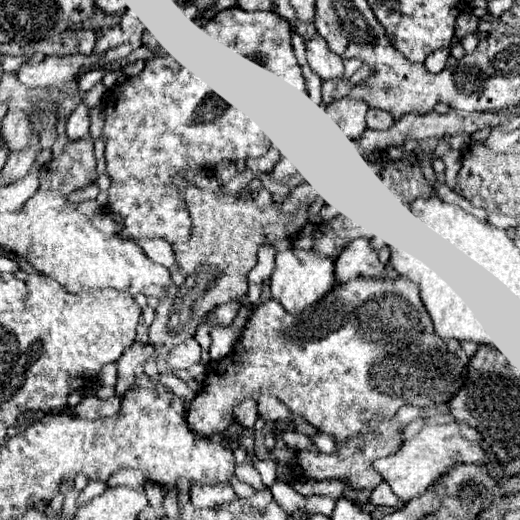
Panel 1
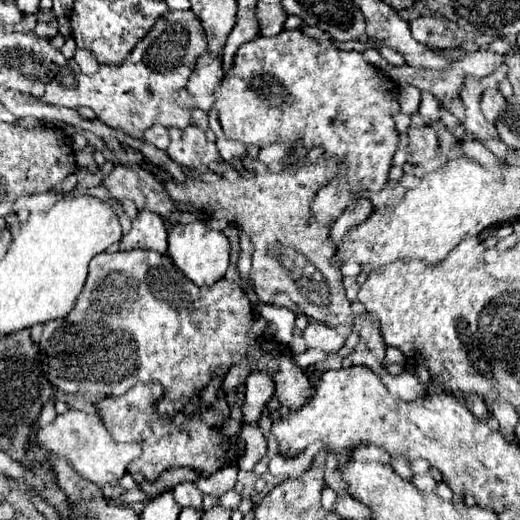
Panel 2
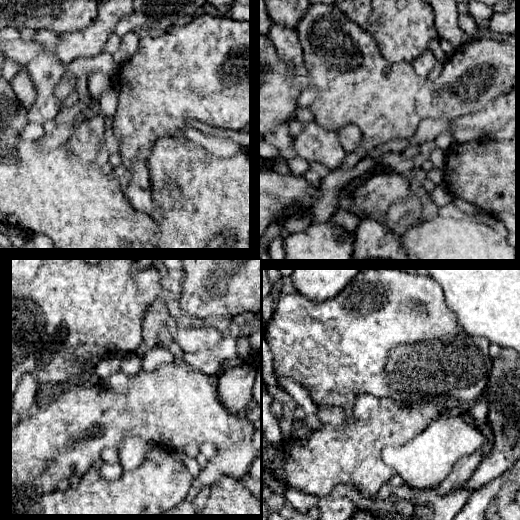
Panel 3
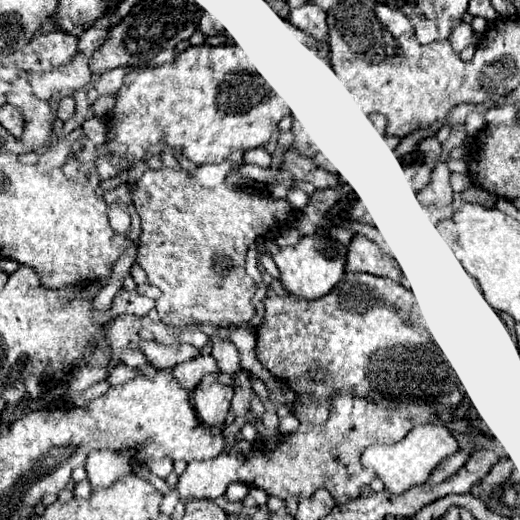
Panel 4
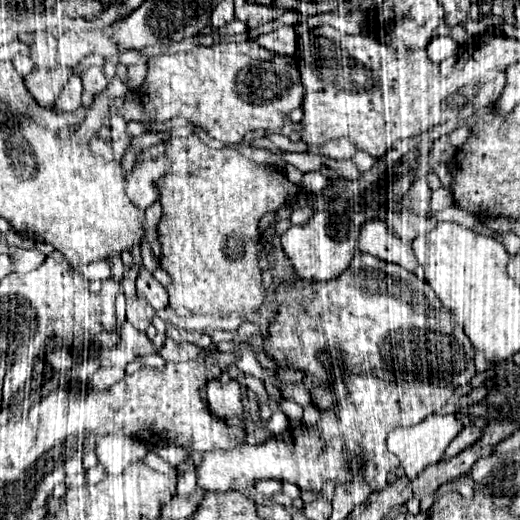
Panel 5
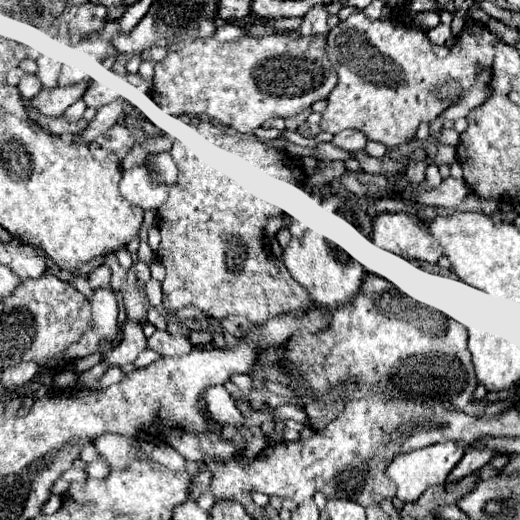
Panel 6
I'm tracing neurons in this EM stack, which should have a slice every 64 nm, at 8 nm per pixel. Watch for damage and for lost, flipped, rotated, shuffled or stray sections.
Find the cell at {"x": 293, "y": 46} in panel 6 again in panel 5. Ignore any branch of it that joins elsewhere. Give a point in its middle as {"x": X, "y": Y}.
{"x": 240, "y": 89}

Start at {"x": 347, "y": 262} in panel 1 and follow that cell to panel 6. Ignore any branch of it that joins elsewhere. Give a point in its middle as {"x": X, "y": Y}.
{"x": 403, "y": 234}

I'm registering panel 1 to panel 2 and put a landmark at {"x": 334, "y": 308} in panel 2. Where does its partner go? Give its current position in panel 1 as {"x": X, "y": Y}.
{"x": 168, "y": 326}

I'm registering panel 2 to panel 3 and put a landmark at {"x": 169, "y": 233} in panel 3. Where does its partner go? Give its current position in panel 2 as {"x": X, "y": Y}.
{"x": 332, "y": 244}

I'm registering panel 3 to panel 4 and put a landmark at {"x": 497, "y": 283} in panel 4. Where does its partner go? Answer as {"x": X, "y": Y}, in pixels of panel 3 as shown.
{"x": 475, "y": 309}

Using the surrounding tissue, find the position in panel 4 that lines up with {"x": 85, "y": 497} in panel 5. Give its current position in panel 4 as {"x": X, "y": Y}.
{"x": 75, "y": 508}

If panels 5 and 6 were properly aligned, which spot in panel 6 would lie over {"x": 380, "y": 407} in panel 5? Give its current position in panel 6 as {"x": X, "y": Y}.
{"x": 378, "y": 431}

